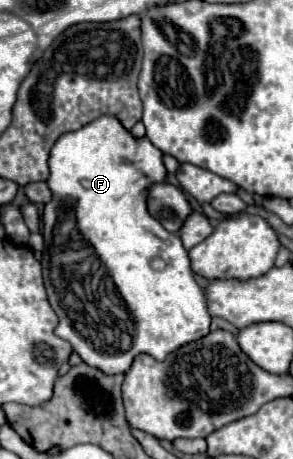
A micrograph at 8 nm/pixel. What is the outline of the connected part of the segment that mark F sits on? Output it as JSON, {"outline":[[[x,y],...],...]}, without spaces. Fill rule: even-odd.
{"outline":[[[101,116],[101,120],[95,120],[93,124],[87,124],[85,128],[81,128],[77,132],[67,132],[65,136],[61,136],[61,140],[57,140],[57,144],[51,150],[49,168],[51,168],[51,176],[47,180],[47,186],[53,192],[53,200],[49,204],[45,204],[45,212],[43,212],[45,250],[43,250],[41,264],[43,264],[43,278],[45,278],[49,304],[55,310],[55,314],[59,316],[59,326],[55,330],[57,336],[67,340],[73,346],[73,352],[77,352],[85,364],[101,368],[103,372],[109,372],[109,374],[127,372],[137,354],[149,354],[149,356],[153,356],[155,360],[161,362],[161,360],[167,358],[167,354],[175,352],[177,348],[207,336],[209,326],[211,326],[211,316],[209,316],[207,306],[205,306],[205,294],[193,278],[187,250],[183,248],[179,236],[175,236],[175,234],[167,232],[165,228],[161,228],[161,224],[157,224],[157,220],[153,220],[149,216],[149,212],[145,212],[145,200],[141,200],[141,192],[145,192],[145,188],[149,188],[149,184],[165,180],[167,172],[165,172],[165,166],[163,166],[161,150],[155,148],[147,138],[139,138],[139,140],[133,138],[129,132],[125,132],[125,128],[121,128],[119,120],[113,120],[113,116]],[[155,256],[159,256],[167,262],[163,270],[155,270],[151,266],[151,260]]]}

